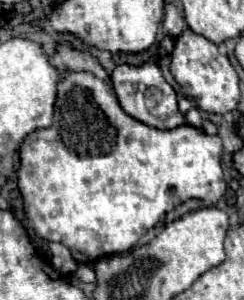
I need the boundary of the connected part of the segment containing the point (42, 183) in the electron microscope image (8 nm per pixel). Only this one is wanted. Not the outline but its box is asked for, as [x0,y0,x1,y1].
[18,41,228,263]

